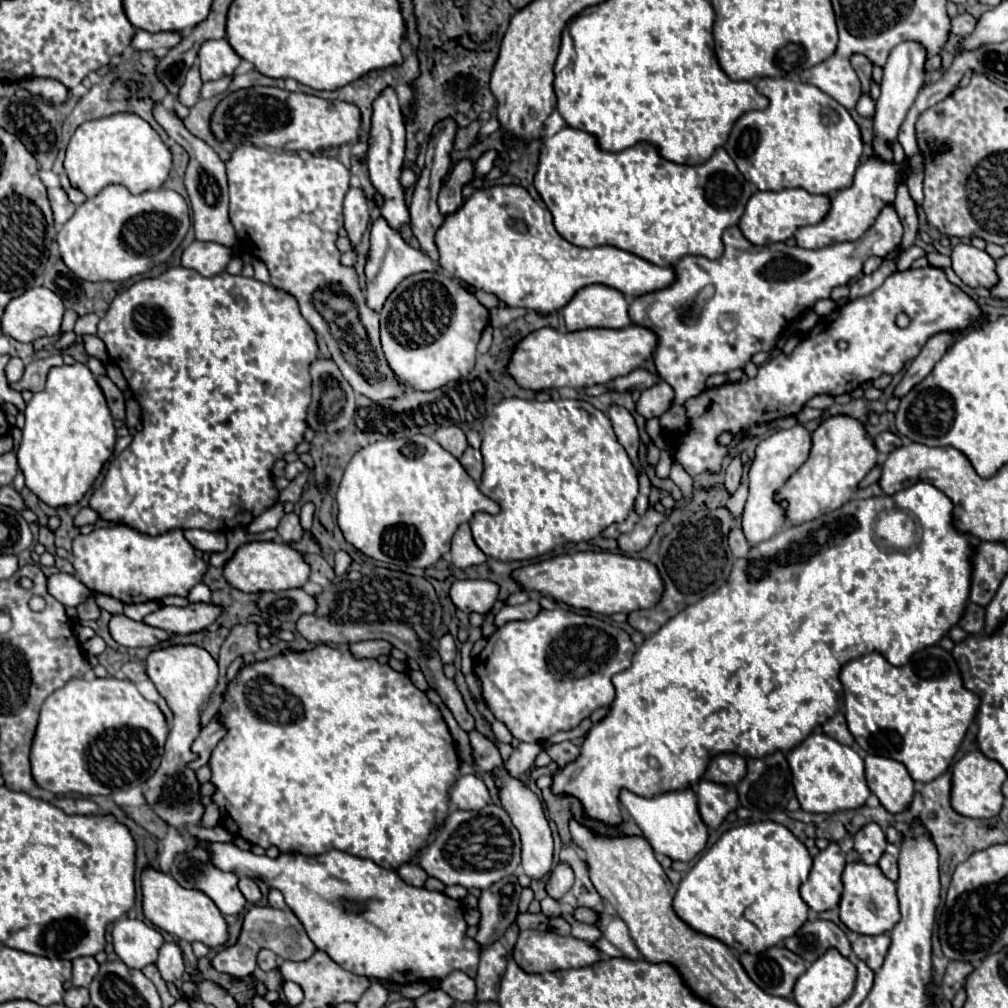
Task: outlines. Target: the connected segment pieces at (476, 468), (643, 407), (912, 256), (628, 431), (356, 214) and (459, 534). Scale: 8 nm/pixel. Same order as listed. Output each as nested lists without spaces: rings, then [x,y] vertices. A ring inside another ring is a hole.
[[[471,446],[465,450],[465,454],[459,458],[459,462],[463,464],[463,468],[467,470],[467,474],[469,474],[475,482],[479,482],[479,480],[481,480],[483,464],[481,464],[479,460],[475,460],[475,456],[473,456],[473,448],[471,448]]]
[[[661,382],[649,390],[641,392],[639,402],[635,404],[637,414],[651,418],[651,416],[661,416],[663,412],[669,410],[673,400],[673,388],[667,382]]]
[[[909,246],[909,250],[905,250],[901,256],[899,256],[899,262],[897,262],[897,268],[899,270],[907,270],[919,256],[927,256],[927,252],[919,246]]]
[[[611,404],[611,406],[609,406],[607,416],[609,416],[611,424],[613,424],[613,430],[615,430],[615,434],[617,434],[619,444],[627,450],[627,454],[629,454],[631,460],[637,460],[639,430],[637,430],[637,426],[635,426],[633,416],[631,416],[623,406],[617,406],[617,404]]]
[[[349,188],[343,202],[343,214],[345,214],[345,230],[349,232],[351,242],[357,246],[363,232],[369,224],[369,202],[361,188]]]
[[[461,524],[457,528],[457,532],[453,536],[453,544],[451,544],[451,560],[457,568],[477,566],[477,564],[483,564],[487,560],[487,556],[473,542],[469,524]]]

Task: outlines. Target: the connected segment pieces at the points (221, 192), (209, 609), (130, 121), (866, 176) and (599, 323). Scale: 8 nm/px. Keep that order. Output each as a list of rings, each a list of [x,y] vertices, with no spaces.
[[[157,104],[153,114],[155,114],[155,120],[165,128],[165,132],[175,142],[179,142],[185,148],[185,152],[189,154],[189,164],[187,164],[187,172],[185,172],[185,188],[191,198],[195,238],[202,242],[217,242],[231,248],[238,247],[239,241],[233,230],[233,224],[229,220],[229,194],[227,194],[225,164],[221,162],[221,158],[209,144],[205,144],[201,138],[193,136],[175,114],[169,114],[163,108],[163,104]]]
[[[189,604],[185,608],[163,606],[157,612],[151,612],[143,618],[143,624],[167,630],[171,634],[191,634],[201,632],[221,614],[221,608],[215,604]]]
[[[111,114],[109,118],[97,118],[83,122],[71,136],[65,156],[65,172],[75,188],[79,188],[87,198],[97,196],[109,184],[123,184],[131,194],[141,194],[145,190],[157,190],[167,180],[171,170],[171,152],[161,140],[161,136],[137,114]]]
[[[869,156],[865,162],[861,162],[857,166],[853,186],[845,188],[845,190],[839,190],[839,192],[829,196],[831,208],[829,208],[827,216],[819,224],[801,226],[795,232],[797,246],[815,250],[815,248],[825,248],[825,246],[831,246],[831,244],[837,244],[837,242],[859,240],[873,226],[873,222],[877,220],[879,212],[885,206],[891,206],[895,202],[897,186],[907,182],[909,176],[911,176],[911,166],[909,166],[907,156],[905,156],[905,160],[901,164],[895,162],[895,160],[885,162],[885,160],[877,158],[877,156]]]
[[[593,284],[581,288],[563,308],[569,332],[585,328],[625,328],[631,324],[627,314],[629,302],[621,292],[609,286]]]

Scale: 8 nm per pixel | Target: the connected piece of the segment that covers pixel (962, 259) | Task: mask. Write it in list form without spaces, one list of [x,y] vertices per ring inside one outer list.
[[[957,244],[951,250],[951,268],[971,288],[991,288],[997,282],[995,260],[969,244]]]

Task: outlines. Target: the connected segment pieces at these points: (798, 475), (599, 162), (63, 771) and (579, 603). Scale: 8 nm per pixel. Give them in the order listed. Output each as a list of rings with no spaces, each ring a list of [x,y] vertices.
[[[829,416],[813,432],[813,448],[809,460],[775,494],[777,504],[787,504],[785,522],[795,526],[841,508],[853,498],[855,490],[859,488],[859,482],[877,462],[879,452],[875,450],[873,440],[869,438],[861,422],[847,416]]]
[[[575,128],[559,130],[555,136],[545,138],[543,146],[545,152],[539,156],[535,188],[551,210],[557,232],[575,246],[593,248],[609,244],[663,268],[675,266],[689,254],[711,260],[719,258],[723,254],[723,230],[739,222],[751,196],[747,180],[723,148],[717,148],[701,166],[679,166],[661,158],[659,152],[645,142],[615,154],[603,152],[595,136]]]
[[[73,678],[41,706],[31,748],[35,782],[53,794],[113,794],[153,776],[169,734],[157,704],[145,700],[131,680]]]
[[[575,552],[555,556],[545,562],[529,564],[513,572],[513,578],[525,590],[537,590],[553,600],[561,600],[573,608],[585,608],[599,614],[615,614],[615,612],[633,612],[641,608],[655,606],[665,592],[665,584],[661,582],[661,574],[657,566],[649,560],[629,558],[613,552]]]

